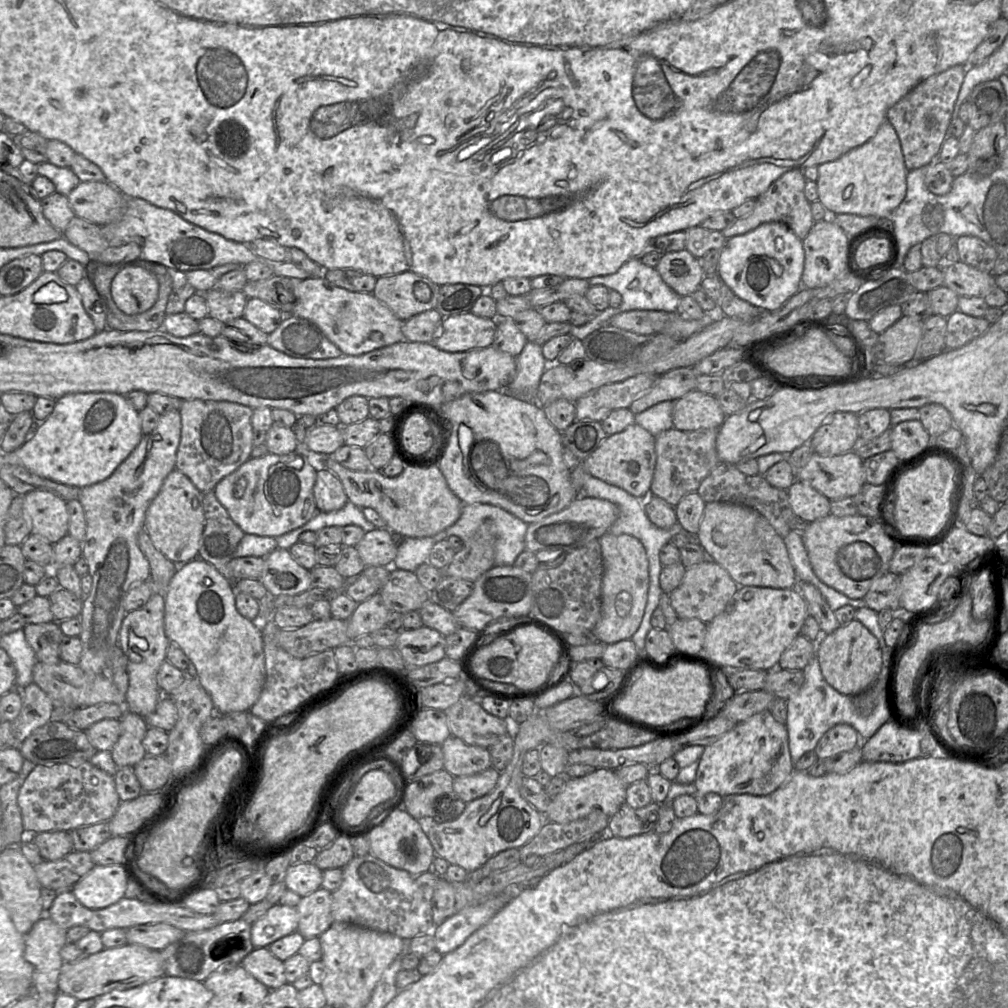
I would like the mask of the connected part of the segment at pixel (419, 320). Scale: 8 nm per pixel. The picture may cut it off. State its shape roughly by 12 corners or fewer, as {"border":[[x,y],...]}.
{"border":[[435,309],[403,323],[403,338],[433,343],[443,319]]}

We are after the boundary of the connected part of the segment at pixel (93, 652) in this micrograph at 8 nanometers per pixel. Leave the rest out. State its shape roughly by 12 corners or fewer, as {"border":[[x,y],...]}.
{"border":[[179,410],[102,482],[79,490],[92,588],[79,616],[86,673],[107,674],[124,597],[150,581],[138,546],[176,468]]}

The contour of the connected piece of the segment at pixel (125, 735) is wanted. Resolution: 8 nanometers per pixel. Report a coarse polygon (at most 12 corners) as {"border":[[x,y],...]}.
{"border":[[125,711],[111,755],[118,768],[147,756],[145,718]]}

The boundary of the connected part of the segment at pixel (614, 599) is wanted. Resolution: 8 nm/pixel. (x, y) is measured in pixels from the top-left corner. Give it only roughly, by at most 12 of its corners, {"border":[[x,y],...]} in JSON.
{"border":[[606,532],[598,642],[631,639],[649,590],[639,539]]}

